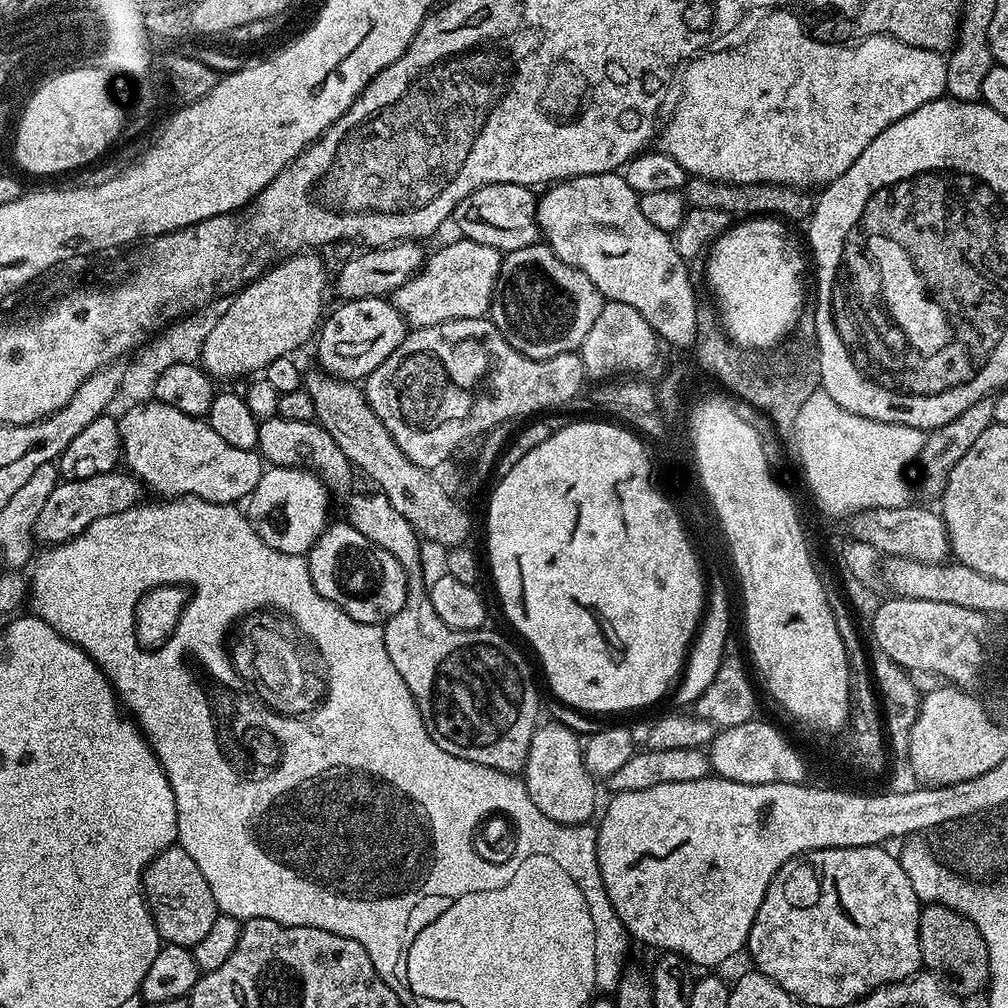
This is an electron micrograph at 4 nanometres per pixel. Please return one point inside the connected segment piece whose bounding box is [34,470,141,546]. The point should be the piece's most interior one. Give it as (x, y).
(75, 504)

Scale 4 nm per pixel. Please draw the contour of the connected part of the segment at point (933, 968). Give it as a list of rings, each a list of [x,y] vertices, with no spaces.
[[[941,904],[925,905],[919,918],[919,950],[921,963],[931,975],[943,980],[954,995],[965,998],[981,994],[987,989],[990,954],[982,934],[978,934],[978,926],[974,926],[970,918]]]

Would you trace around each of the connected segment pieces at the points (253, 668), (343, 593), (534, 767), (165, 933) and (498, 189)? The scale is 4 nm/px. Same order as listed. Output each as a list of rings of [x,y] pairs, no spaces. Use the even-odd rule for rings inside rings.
[[[249,614],[239,621],[239,628],[240,641],[230,648],[232,666],[261,704],[284,716],[303,716],[324,699],[325,681],[316,677],[311,658],[296,641],[298,632],[291,620],[276,614]]]
[[[346,522],[329,523],[324,533],[312,544],[306,554],[308,573],[314,590],[322,598],[330,598],[350,618],[367,624],[383,625],[398,610],[408,593],[408,575],[404,567],[386,550],[378,547],[366,534],[358,534],[354,526]]]
[[[544,724],[532,735],[522,779],[534,806],[559,824],[586,824],[597,815],[597,781],[584,770],[584,749],[581,737],[576,737],[564,724]]]
[[[179,846],[162,850],[162,854],[150,862],[144,872],[144,899],[164,944],[192,948],[206,938],[218,915],[214,894],[210,894],[210,886],[206,878],[202,878],[202,870],[198,870],[194,858],[190,858],[190,854]]]
[[[484,184],[478,190],[466,194],[462,202],[453,210],[450,220],[461,237],[465,240],[473,240],[482,246],[496,248],[500,253],[507,254],[514,250],[522,250],[522,246],[530,246],[541,239],[540,227],[536,225],[537,193],[527,184]]]

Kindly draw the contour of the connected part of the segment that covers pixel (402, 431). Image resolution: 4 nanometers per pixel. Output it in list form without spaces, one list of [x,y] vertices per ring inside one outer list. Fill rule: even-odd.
[[[462,318],[461,320],[451,320],[450,322],[442,322],[434,326],[426,326],[425,328],[412,328],[408,333],[398,350],[394,350],[394,354],[390,354],[390,358],[386,358],[386,362],[382,362],[382,366],[378,366],[374,371],[366,377],[362,384],[364,396],[368,399],[368,404],[374,410],[374,414],[378,414],[378,418],[382,422],[382,426],[386,426],[386,430],[390,432],[394,438],[396,445],[402,450],[402,454],[423,468],[434,468],[439,463],[446,462],[456,456],[455,452],[463,446],[467,440],[480,438],[484,436],[492,427],[499,424],[515,421],[515,416],[528,416],[524,418],[532,418],[537,414],[547,413],[549,410],[560,410],[563,404],[571,405],[574,400],[581,395],[580,387],[586,383],[584,375],[584,367],[582,366],[582,358],[579,351],[563,352],[554,358],[546,358],[545,360],[535,360],[529,356],[524,356],[518,350],[514,350],[514,346],[510,346],[510,342],[504,340],[503,334],[496,329],[495,324],[488,318]]]

